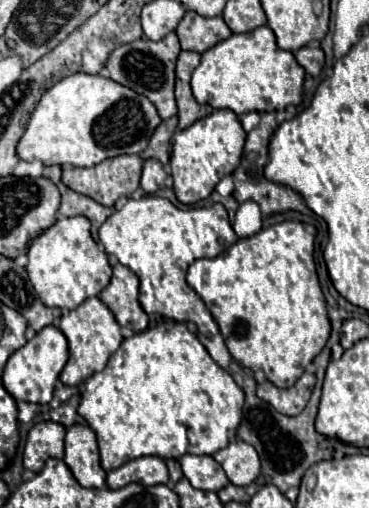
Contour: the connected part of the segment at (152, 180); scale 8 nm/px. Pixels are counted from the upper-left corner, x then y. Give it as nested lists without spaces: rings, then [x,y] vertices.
[[[151,158],[151,160],[145,160],[145,166],[143,166],[143,176],[141,176],[141,188],[147,192],[147,194],[155,194],[159,188],[165,186],[165,170],[161,166],[159,160]]]

